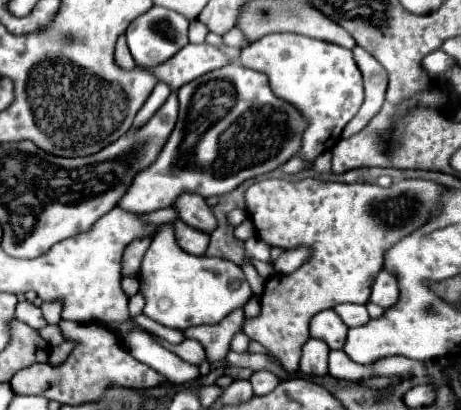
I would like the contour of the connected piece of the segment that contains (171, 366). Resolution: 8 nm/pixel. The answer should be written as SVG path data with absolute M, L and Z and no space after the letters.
M131 331L125 339L123 345L127 351L141 363L149 365L157 373L161 373L169 383L173 385L183 385L183 383L193 383L199 379L199 367L183 361L175 353L167 351L159 343L155 343L145 331Z

